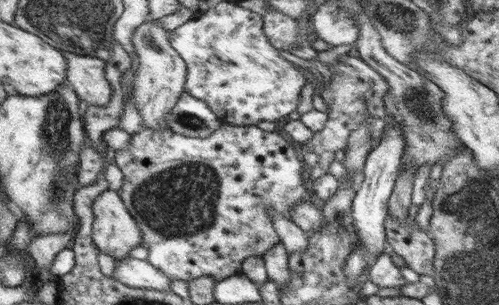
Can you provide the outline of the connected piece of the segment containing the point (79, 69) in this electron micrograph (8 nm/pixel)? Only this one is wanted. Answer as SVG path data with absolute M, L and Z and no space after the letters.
M62 53L68 61L66 79L88 105L106 106L112 100L112 83L106 76L106 61L98 57Z

